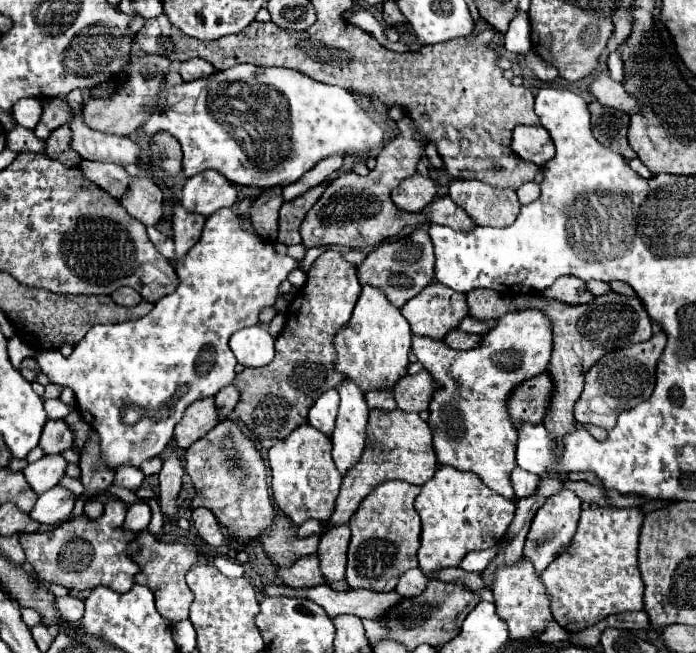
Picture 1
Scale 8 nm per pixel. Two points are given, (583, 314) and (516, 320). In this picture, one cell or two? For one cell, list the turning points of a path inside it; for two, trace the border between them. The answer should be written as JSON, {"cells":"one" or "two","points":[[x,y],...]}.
{"cells":"two","points":[[513,309],[542,309],[543,311],[545,311],[545,313],[548,313],[549,319],[552,323],[553,352],[547,370]]}

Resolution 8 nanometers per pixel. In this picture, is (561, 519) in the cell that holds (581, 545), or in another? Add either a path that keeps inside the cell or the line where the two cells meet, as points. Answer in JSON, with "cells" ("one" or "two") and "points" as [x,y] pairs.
{"cells":"two","points":[[540,574],[569,546],[569,543],[571,543],[573,537],[575,536],[575,533],[577,532],[578,522],[582,511]]}

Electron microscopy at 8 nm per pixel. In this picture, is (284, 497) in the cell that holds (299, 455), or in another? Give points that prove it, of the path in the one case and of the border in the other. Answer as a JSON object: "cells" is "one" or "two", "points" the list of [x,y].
{"cells":"one","points":[[282,458]]}

